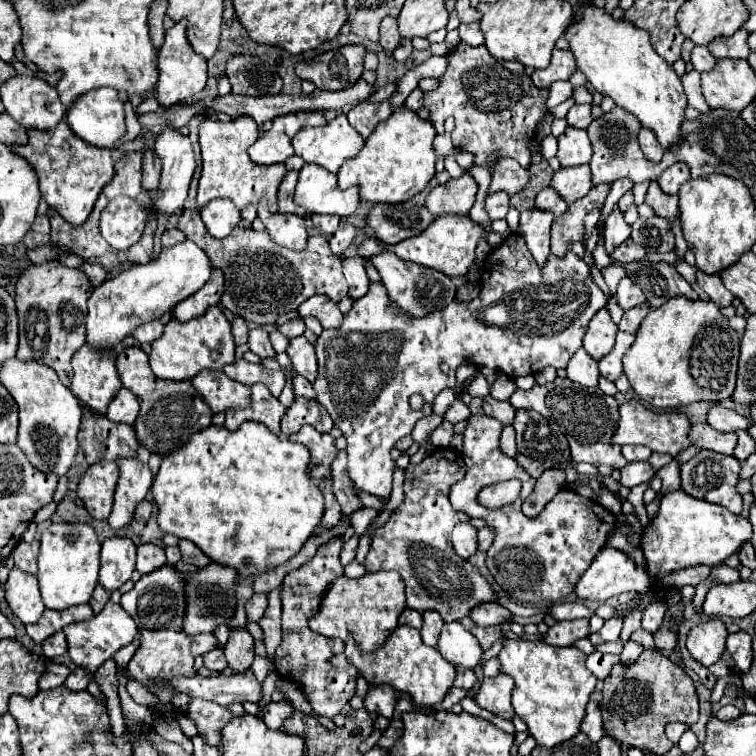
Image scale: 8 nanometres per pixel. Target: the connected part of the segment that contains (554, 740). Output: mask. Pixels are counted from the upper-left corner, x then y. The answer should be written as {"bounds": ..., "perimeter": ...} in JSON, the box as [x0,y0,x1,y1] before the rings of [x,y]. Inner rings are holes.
{"bounds":[498,639,596,747],"perimeter":[[[506,639],[502,645],[502,651],[498,653],[498,659],[502,663],[500,671],[510,675],[514,679],[514,693],[512,693],[512,707],[516,715],[528,725],[530,735],[536,739],[540,747],[552,747],[560,741],[572,739],[580,731],[580,723],[586,715],[586,705],[596,689],[596,675],[588,671],[586,667],[586,655],[576,647],[554,647],[544,641],[526,641],[526,639]]]}

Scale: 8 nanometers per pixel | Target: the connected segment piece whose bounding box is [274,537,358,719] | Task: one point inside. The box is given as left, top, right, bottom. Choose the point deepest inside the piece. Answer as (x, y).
(328, 680)

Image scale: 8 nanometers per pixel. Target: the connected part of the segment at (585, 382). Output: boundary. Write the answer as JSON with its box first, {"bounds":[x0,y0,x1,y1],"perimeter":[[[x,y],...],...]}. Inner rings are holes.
{"bounds":[566,349,600,387],"perimeter":[[[578,349],[572,355],[566,371],[568,371],[568,379],[572,383],[578,383],[582,387],[596,387],[598,385],[598,377],[600,377],[598,363],[584,349]]]}

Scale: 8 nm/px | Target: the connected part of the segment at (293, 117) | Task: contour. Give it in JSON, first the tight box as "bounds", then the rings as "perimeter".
{"bounds":[248,111,326,165],"perimeter":[[[300,111],[290,113],[274,119],[274,125],[270,131],[266,131],[250,149],[248,155],[256,165],[274,165],[284,163],[288,157],[294,155],[292,149],[292,137],[302,127],[320,127],[326,125],[326,119],[320,111]]]}

